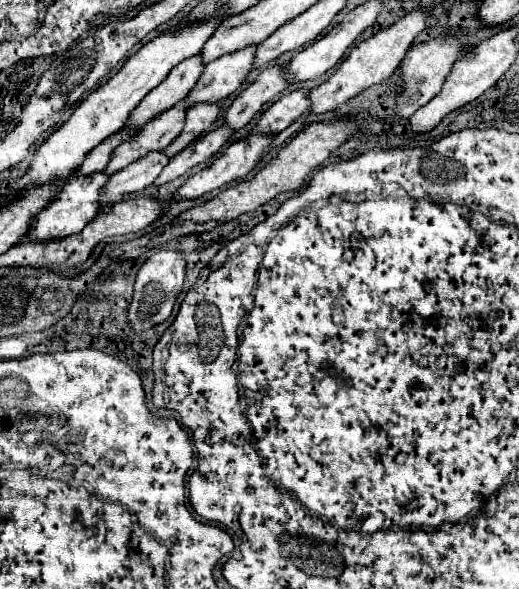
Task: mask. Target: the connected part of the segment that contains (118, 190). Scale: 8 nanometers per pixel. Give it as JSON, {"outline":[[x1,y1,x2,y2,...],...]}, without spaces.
{"outline":[[151,151,149,155,129,163,125,169,113,173,109,177,105,191,101,193,101,209,107,207,109,203,121,201,123,195,137,193,147,185,151,185,161,175,167,163,169,157,163,151]]}

